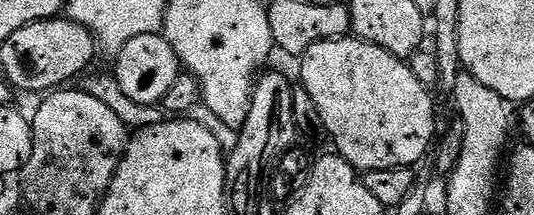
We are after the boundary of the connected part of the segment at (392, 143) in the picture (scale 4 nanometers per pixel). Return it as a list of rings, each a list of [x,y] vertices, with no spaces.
[[[345,37],[310,45],[299,63],[299,82],[306,93],[314,97],[314,105],[318,105],[318,113],[324,122],[323,130],[328,131],[332,138],[332,143],[336,146],[333,148],[357,172],[395,167],[415,168],[416,162],[427,151],[429,154],[438,135],[436,103],[432,100],[433,92],[424,87],[418,77],[414,77],[411,66],[405,60],[386,53],[386,49],[378,49],[378,45],[363,43],[355,37]]]

